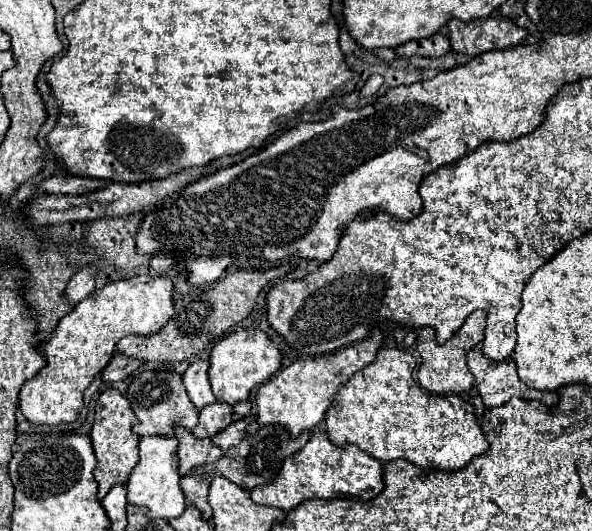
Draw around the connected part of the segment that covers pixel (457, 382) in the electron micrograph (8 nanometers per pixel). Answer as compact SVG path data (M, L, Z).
M475 310L475 312L481 312L481 314L471 314L471 320L459 332L455 332L455 336L445 344L435 342L435 330L429 326L423 326L417 332L417 352L421 354L421 360L423 360L423 364L417 372L417 378L425 390L429 390L433 394L447 394L447 392L459 394L459 392L469 390L473 386L473 374L469 372L469 368L465 364L465 354L477 342L483 340L485 320L487 320L487 312L483 312L483 310Z

